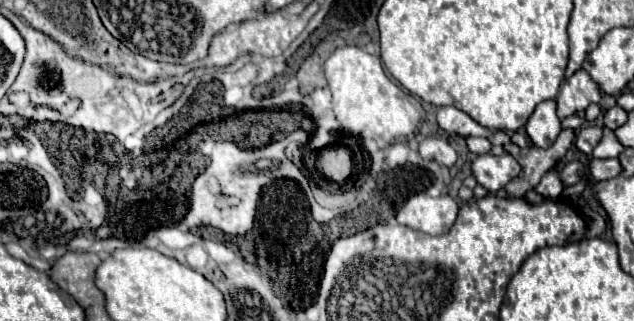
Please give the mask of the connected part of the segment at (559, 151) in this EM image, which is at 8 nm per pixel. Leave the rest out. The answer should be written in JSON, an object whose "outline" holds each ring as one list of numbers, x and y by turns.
{"outline":[[563,130,555,144,547,150,537,148,537,146,529,146,529,148,515,148,515,160,521,164,521,174,517,176,517,180,511,180,505,190,507,190,507,198,525,198,525,194,529,190,533,190,539,180,543,178,543,174,547,170,551,170,559,158,565,156,565,152,569,150,571,142,575,138,573,130]]}

